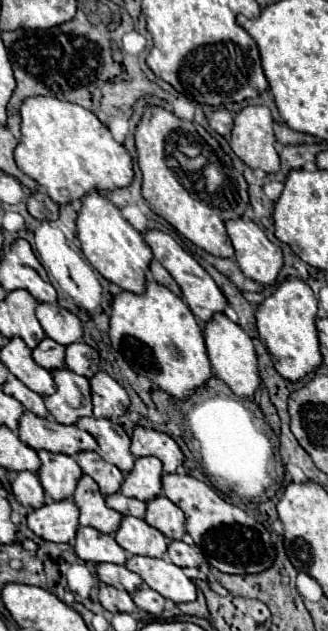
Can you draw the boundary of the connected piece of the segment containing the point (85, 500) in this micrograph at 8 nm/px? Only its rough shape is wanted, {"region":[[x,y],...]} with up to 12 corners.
{"region":[[89,475],[77,483],[81,525],[107,535],[123,517],[105,505]]}

